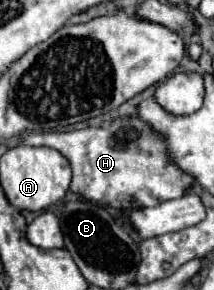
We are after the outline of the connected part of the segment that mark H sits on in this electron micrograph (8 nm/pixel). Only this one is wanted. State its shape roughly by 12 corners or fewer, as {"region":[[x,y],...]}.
{"region":[[139,118],[29,132],[61,152],[71,190],[115,210],[181,198],[193,184]]}

